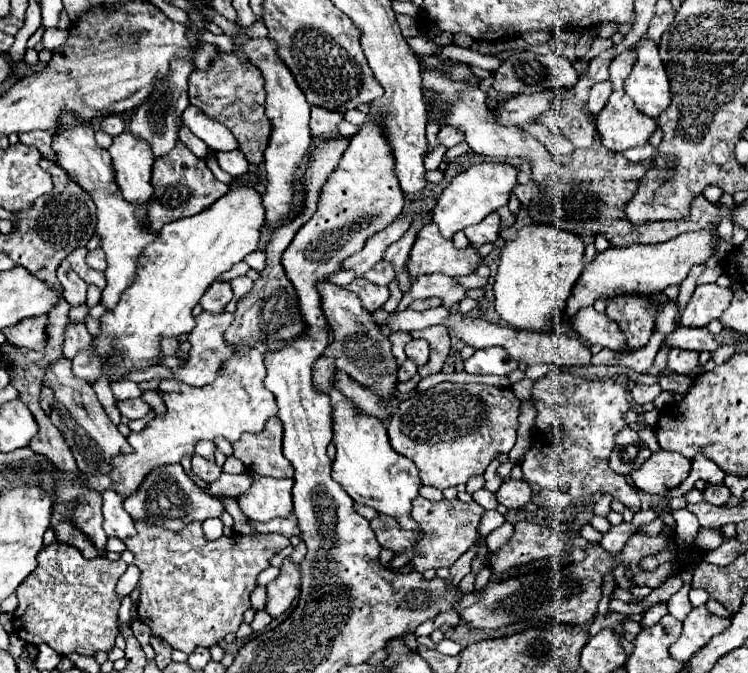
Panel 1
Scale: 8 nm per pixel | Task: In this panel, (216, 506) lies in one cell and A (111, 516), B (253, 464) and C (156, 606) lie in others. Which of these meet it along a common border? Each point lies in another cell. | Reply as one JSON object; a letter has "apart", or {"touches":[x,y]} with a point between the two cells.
{"A":{"touches":[127,511]},"B":"apart","C":{"touches":[165,527]}}

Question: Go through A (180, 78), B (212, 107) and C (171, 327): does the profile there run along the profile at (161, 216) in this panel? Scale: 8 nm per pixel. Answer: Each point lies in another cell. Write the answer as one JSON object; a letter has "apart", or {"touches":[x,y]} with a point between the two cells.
{"A":{"touches":[167,151]},"B":"apart","C":{"touches":[195,213]}}

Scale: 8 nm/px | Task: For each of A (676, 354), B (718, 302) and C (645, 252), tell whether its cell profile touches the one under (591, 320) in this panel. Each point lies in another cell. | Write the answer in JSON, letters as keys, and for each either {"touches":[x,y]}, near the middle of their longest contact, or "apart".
{"A":"apart","B":"apart","C":{"touches":[579,309]}}

